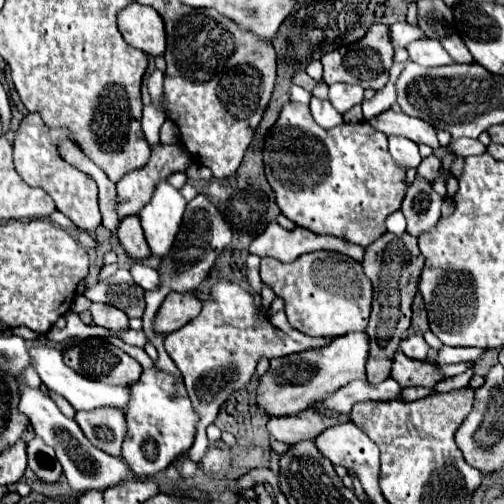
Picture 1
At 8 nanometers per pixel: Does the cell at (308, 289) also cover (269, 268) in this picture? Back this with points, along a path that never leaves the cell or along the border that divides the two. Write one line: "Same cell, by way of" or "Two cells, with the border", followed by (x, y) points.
Same cell, by way of (286, 269)

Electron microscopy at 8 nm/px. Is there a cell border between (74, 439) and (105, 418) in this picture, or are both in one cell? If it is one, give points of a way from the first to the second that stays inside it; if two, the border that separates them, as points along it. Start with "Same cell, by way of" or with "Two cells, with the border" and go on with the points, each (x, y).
Two cells, with the border (74, 419), (84, 432), (86, 439), (94, 447), (104, 450), (104, 453), (108, 453), (112, 457), (121, 458)

